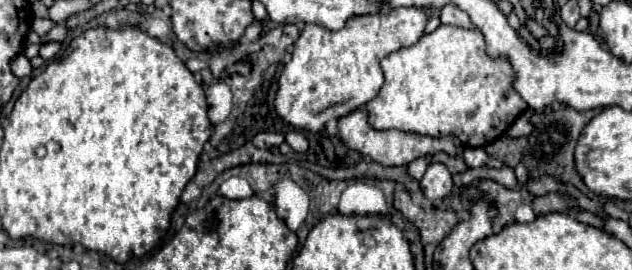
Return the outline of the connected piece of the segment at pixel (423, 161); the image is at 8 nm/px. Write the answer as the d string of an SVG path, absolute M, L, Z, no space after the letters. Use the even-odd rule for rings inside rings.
M431 156L413 160L413 162L407 166L407 174L409 174L413 180L421 180L423 174L425 174L425 166L429 166L429 160L431 160Z

